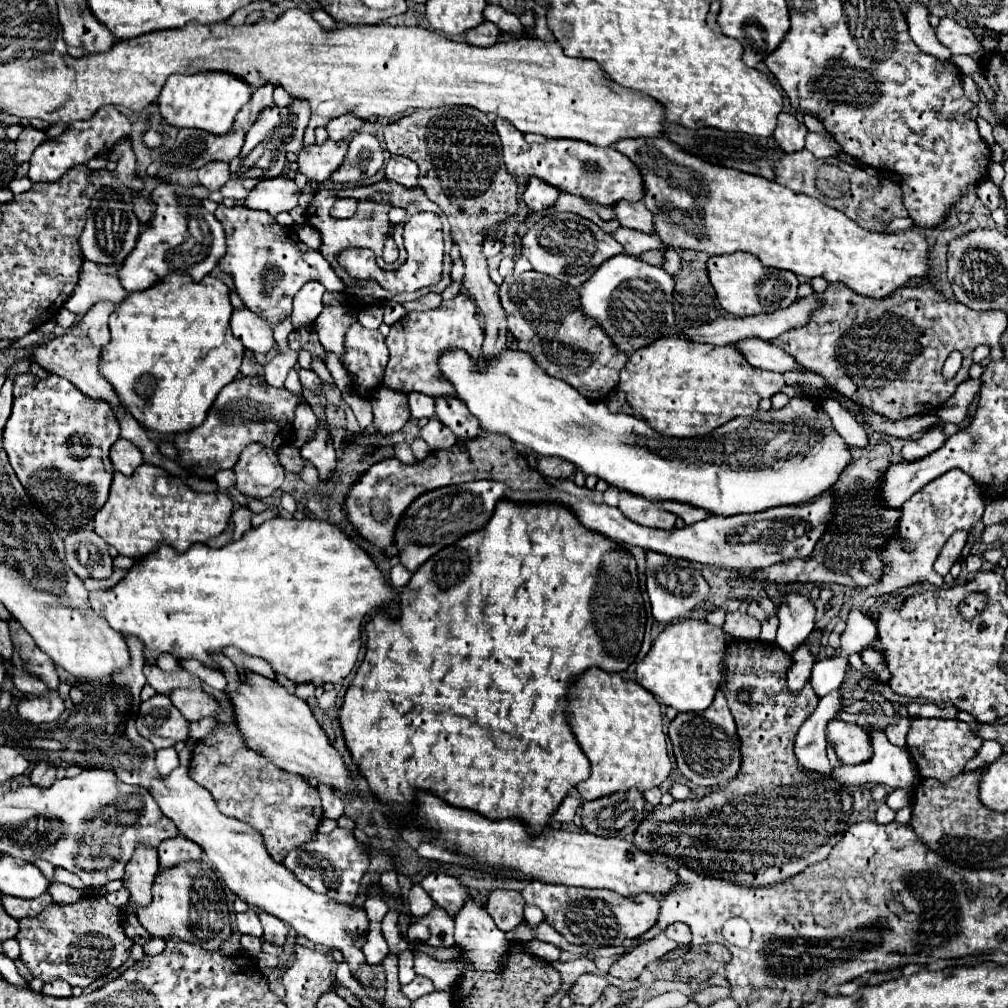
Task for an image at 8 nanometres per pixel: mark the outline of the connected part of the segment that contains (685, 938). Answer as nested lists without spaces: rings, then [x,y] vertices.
[[[672,923],[672,925],[668,925],[668,929],[664,933],[670,939],[678,941],[680,945],[688,945],[690,943],[690,929],[684,923]]]

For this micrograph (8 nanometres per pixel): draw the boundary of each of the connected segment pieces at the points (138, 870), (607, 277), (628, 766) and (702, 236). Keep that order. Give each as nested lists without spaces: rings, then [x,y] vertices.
[[[138,847],[126,865],[124,887],[130,891],[130,909],[136,913],[140,907],[152,903],[152,883],[158,875],[158,853],[150,847]]]
[[[626,253],[608,259],[608,263],[604,263],[604,267],[600,267],[600,271],[596,271],[580,289],[584,311],[608,331],[616,347],[626,355],[646,347],[646,343],[652,343],[660,335],[676,331],[672,295],[674,277],[670,273]]]
[[[598,667],[588,669],[582,677],[578,677],[574,689],[570,691],[570,727],[582,751],[592,763],[590,777],[576,785],[584,801],[594,801],[598,797],[616,791],[628,791],[630,787],[636,787],[638,791],[646,791],[650,787],[660,785],[670,775],[672,763],[666,749],[667,736],[662,731],[660,703],[648,689],[640,687],[636,681],[622,679],[618,673],[606,673]]]
[[[666,137],[654,139],[622,139],[612,145],[616,151],[624,153],[640,171],[644,179],[644,197],[642,203],[654,215],[654,233],[656,237],[676,249],[694,249],[708,255],[728,255],[736,251],[756,255],[762,265],[788,269],[796,275],[824,277],[830,283],[844,283],[852,291],[868,297],[884,297],[896,291],[898,287],[910,285],[912,277],[924,277],[930,269],[928,265],[928,243],[926,237],[916,231],[900,233],[878,233],[868,231],[848,219],[842,211],[836,211],[814,197],[794,193],[792,189],[760,179],[760,175],[748,175],[730,167],[720,167],[708,163],[692,153],[686,153],[676,143]]]

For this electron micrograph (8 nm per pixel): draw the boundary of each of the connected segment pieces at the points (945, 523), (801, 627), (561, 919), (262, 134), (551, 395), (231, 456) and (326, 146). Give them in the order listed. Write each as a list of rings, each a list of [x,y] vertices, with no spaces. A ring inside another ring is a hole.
[[[952,469],[930,481],[902,505],[902,517],[898,527],[900,537],[896,541],[890,541],[882,553],[886,565],[882,583],[878,587],[880,593],[892,593],[898,587],[914,585],[920,581],[944,585],[944,579],[934,573],[932,565],[954,531],[970,531],[978,521],[982,521],[984,499],[976,489],[976,483],[964,471]]]
[[[786,595],[778,609],[778,637],[776,645],[784,653],[792,653],[814,629],[814,603],[802,595]]]
[[[530,881],[522,891],[526,905],[536,905],[544,911],[546,923],[566,937],[572,945],[598,949],[608,945],[622,945],[626,939],[644,935],[658,919],[660,903],[650,893],[622,897],[610,889],[576,889]]]
[[[292,99],[288,107],[266,107],[258,113],[256,123],[250,127],[244,139],[244,147],[236,159],[230,161],[230,179],[244,185],[246,191],[254,189],[254,185],[266,177],[282,175],[286,169],[286,155],[300,153],[302,149],[302,135],[310,119],[310,109],[302,99]],[[258,149],[258,151],[256,151]],[[262,151],[262,153],[260,153]]]
[[[446,349],[440,359],[438,359],[438,367],[440,373],[454,385],[456,395],[460,399],[466,401],[468,409],[480,419],[480,425],[484,431],[496,431],[496,433],[504,433],[510,439],[514,439],[516,443],[526,445],[526,449],[538,453],[538,455],[552,455],[552,457],[562,457],[570,463],[576,465],[576,469],[580,469],[584,475],[596,475],[600,479],[604,479],[608,485],[642,495],[650,501],[664,501],[664,499],[672,499],[672,501],[682,501],[682,503],[692,503],[696,507],[702,507],[706,511],[710,511],[712,515],[738,515],[738,513],[756,513],[756,511],[764,511],[770,507],[780,507],[780,505],[800,505],[806,501],[812,501],[814,497],[818,497],[820,493],[828,491],[832,487],[832,483],[836,483],[840,471],[848,465],[850,453],[848,453],[848,445],[844,443],[844,439],[834,431],[828,415],[820,409],[820,403],[816,399],[808,399],[808,397],[792,397],[790,403],[786,407],[782,407],[778,413],[756,413],[752,417],[736,417],[728,423],[724,423],[722,427],[714,429],[712,433],[704,435],[704,437],[692,437],[692,439],[674,439],[674,437],[664,437],[658,435],[644,419],[636,419],[632,415],[624,415],[624,413],[610,413],[608,407],[602,401],[588,401],[584,395],[580,395],[574,387],[568,387],[568,383],[564,383],[562,379],[550,377],[548,373],[544,373],[544,369],[534,361],[532,355],[520,351],[520,349],[504,349],[502,353],[498,353],[496,357],[492,357],[490,361],[474,361],[466,351],[462,349]]]
[[[240,377],[228,383],[210,407],[204,423],[190,433],[176,439],[178,463],[184,469],[198,469],[198,473],[216,475],[220,469],[232,469],[240,451],[248,443],[262,443],[266,447],[282,447],[292,439],[292,419],[298,395],[288,389],[274,389],[260,385],[258,377]]]
[[[326,141],[326,143],[320,145],[314,145],[310,149],[304,149],[308,151],[306,155],[298,155],[298,171],[304,173],[308,179],[316,180],[319,183],[322,183],[332,175],[332,171],[336,171],[336,167],[340,167],[344,163],[344,157],[348,153],[348,141]]]

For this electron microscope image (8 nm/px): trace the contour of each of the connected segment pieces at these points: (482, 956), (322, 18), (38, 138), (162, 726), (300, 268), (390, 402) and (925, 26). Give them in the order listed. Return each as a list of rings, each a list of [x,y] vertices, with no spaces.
[[[468,897],[462,909],[456,913],[456,945],[466,951],[470,961],[480,971],[496,971],[500,957],[508,949],[506,933],[500,931],[486,911],[474,897]]]
[[[320,9],[320,11],[314,11],[312,17],[314,17],[314,19],[318,21],[318,25],[324,27],[324,29],[336,29],[336,25],[338,25],[336,19],[332,19],[332,17],[330,17],[326,11],[322,11],[322,9]]]
[[[24,127],[24,131],[20,133],[20,137],[16,139],[16,161],[28,161],[34,153],[34,149],[46,141],[46,133],[40,133],[32,127]]]
[[[154,695],[142,701],[136,717],[138,733],[152,741],[156,749],[174,747],[178,741],[186,741],[190,735],[190,723],[174,707],[168,695]]]
[[[218,205],[214,215],[226,229],[228,245],[228,251],[218,261],[218,267],[234,279],[236,293],[244,305],[262,315],[270,325],[276,325],[280,319],[290,315],[292,299],[306,281],[316,279],[324,283],[326,291],[344,291],[346,285],[340,277],[336,277],[320,251],[314,251],[298,241],[296,235],[288,227],[280,225],[268,211],[248,209],[246,205]]]
[[[378,387],[372,395],[372,407],[374,407],[374,423],[376,429],[386,435],[400,431],[402,425],[410,419],[406,395],[400,395],[388,387]]]
[[[910,3],[906,13],[906,23],[908,23],[908,33],[912,37],[912,41],[922,49],[926,51],[928,55],[940,59],[940,61],[948,61],[950,59],[950,51],[932,35],[932,27],[928,23],[928,11],[924,5],[920,3]]]

